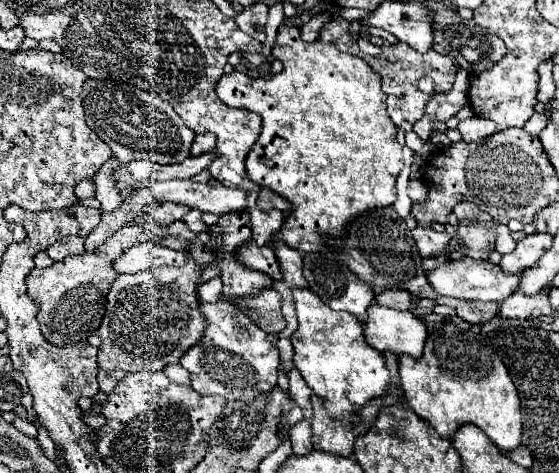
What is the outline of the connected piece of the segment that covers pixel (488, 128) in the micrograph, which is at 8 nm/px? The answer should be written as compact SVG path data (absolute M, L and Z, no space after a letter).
M471 117L471 119L459 121L457 129L461 131L463 141L479 141L479 139L485 139L497 131L495 123L483 119L483 117Z

